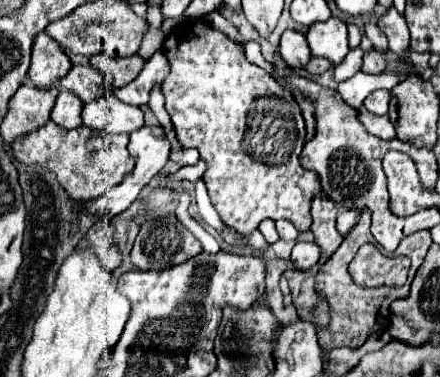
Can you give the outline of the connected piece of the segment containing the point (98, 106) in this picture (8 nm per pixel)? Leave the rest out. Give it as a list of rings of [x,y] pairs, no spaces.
[[[105,94],[83,106],[83,124],[89,128],[105,130],[109,134],[131,134],[145,126],[143,110],[133,104],[121,102],[113,94]]]

